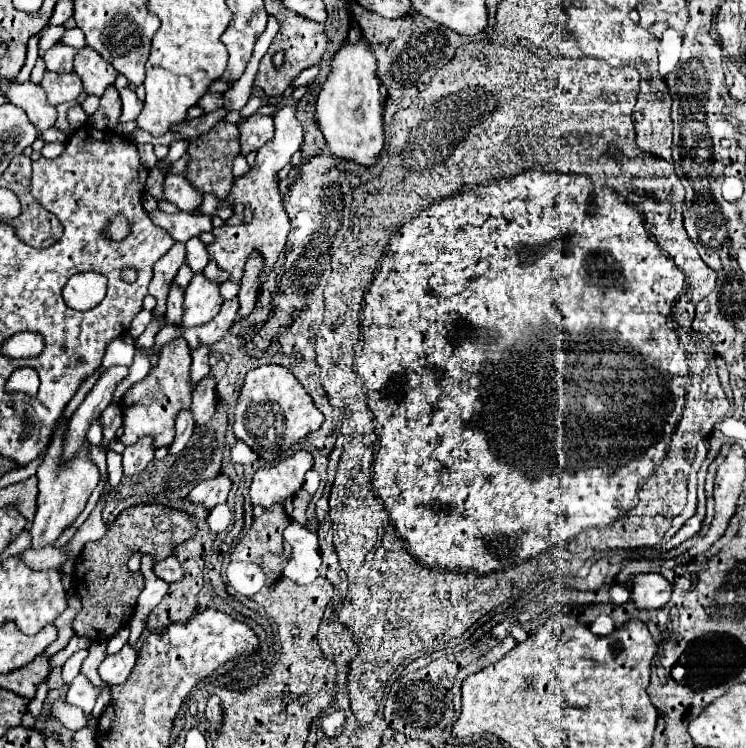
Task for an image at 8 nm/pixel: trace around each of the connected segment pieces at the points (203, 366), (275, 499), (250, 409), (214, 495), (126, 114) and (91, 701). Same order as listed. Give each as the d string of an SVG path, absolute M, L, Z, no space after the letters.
M196 348L196 352L192 352L192 382L194 384L198 384L198 380L202 380L206 372L210 372L208 356L210 356L210 348Z
M300 450L274 468L260 468L250 484L252 504L270 508L294 496L302 488L304 474L312 468L312 464L312 454Z
M268 364L246 374L240 402L236 406L234 434L238 440L248 444L262 460L276 464L296 442L320 428L322 422L322 412L314 406L312 398L290 370Z
M218 474L212 480L204 480L204 482L196 484L192 488L192 492L188 494L188 498L194 504L204 504L204 508L212 510L216 504L226 502L230 488L232 488L232 480L226 474Z
M120 88L120 100L122 100L122 116L120 122L128 122L128 120L136 120L138 114L142 112L142 102L138 100L136 92L130 88Z
M78 674L76 680L68 688L66 702L82 708L86 714L92 714L92 708L94 708L96 700L98 700L100 692L102 692L102 688L94 686L92 682L88 682L88 678L84 674Z

